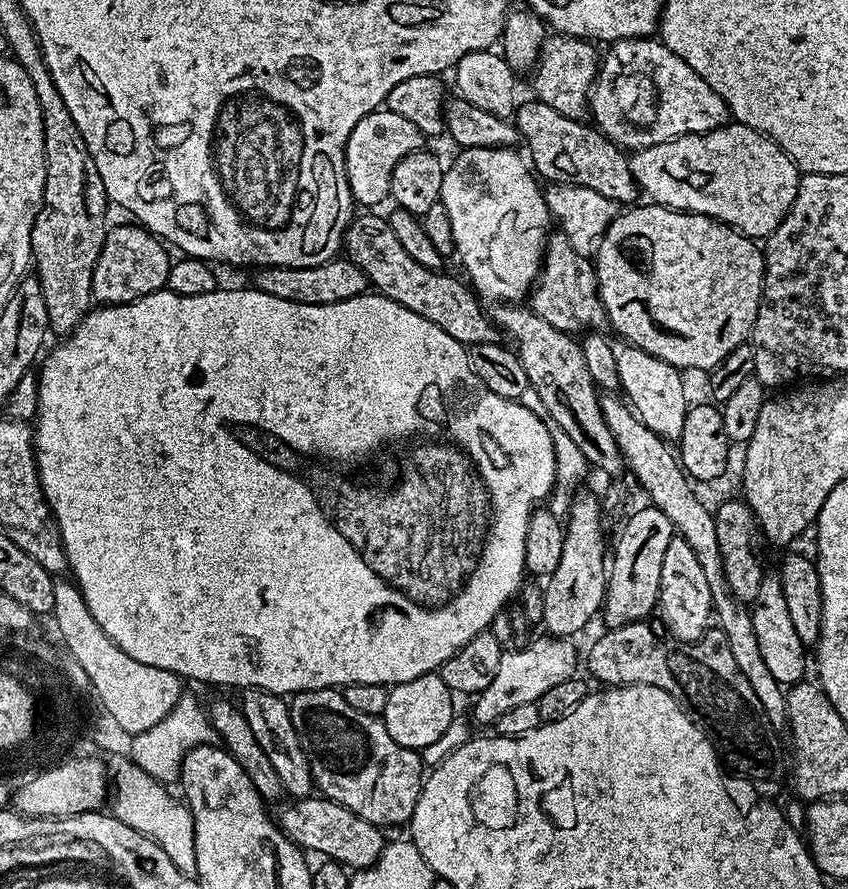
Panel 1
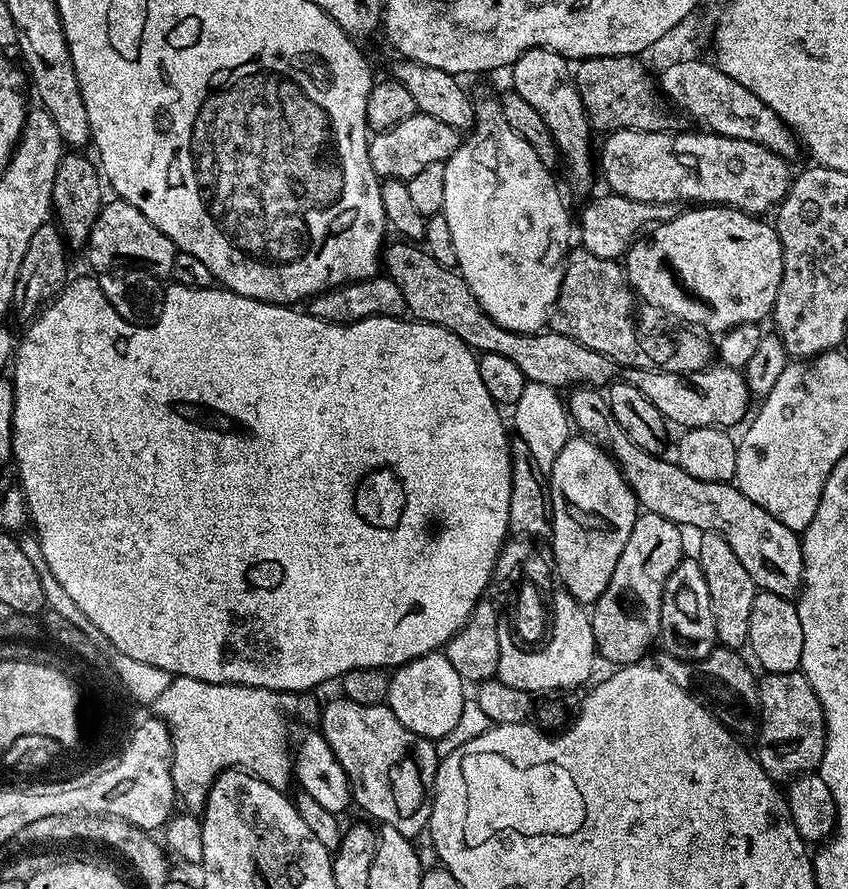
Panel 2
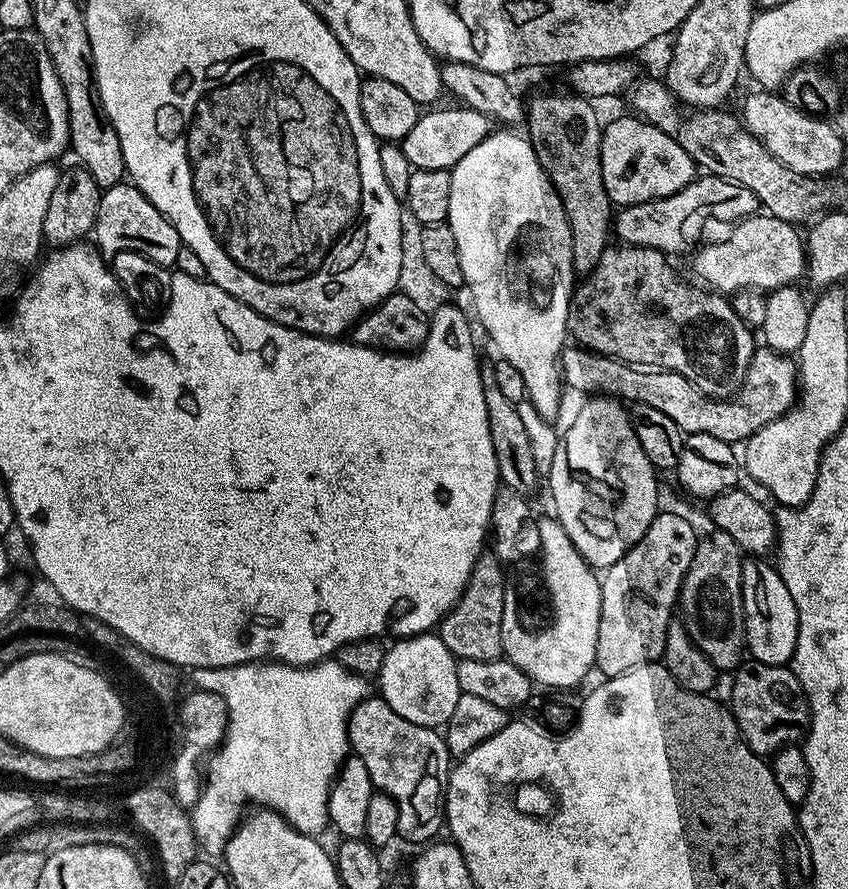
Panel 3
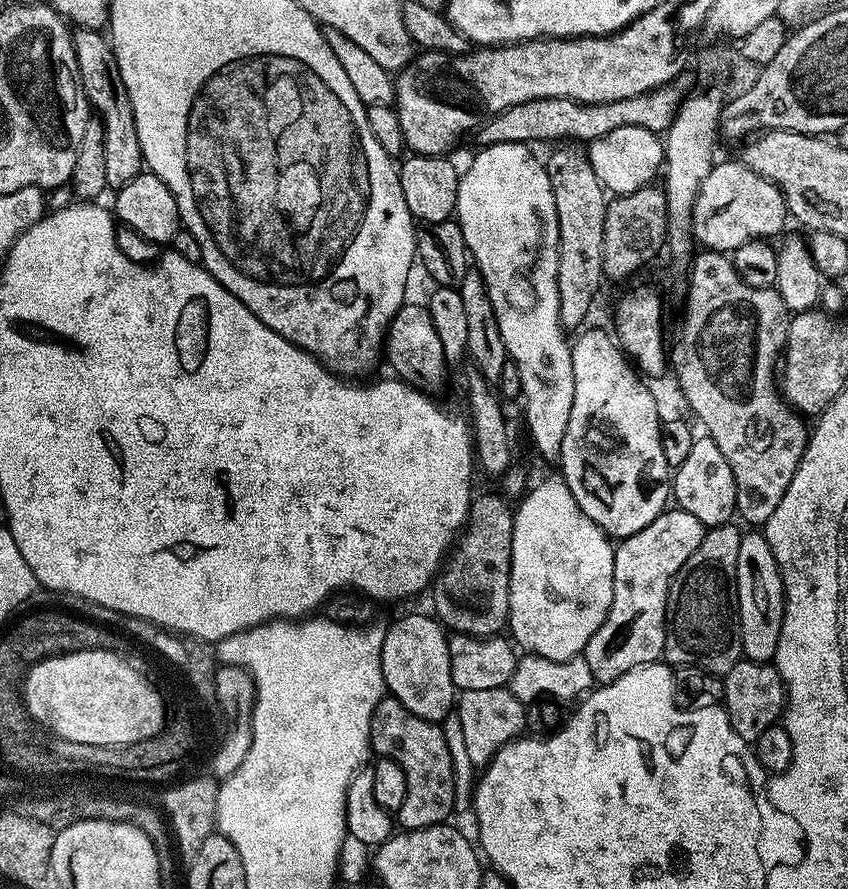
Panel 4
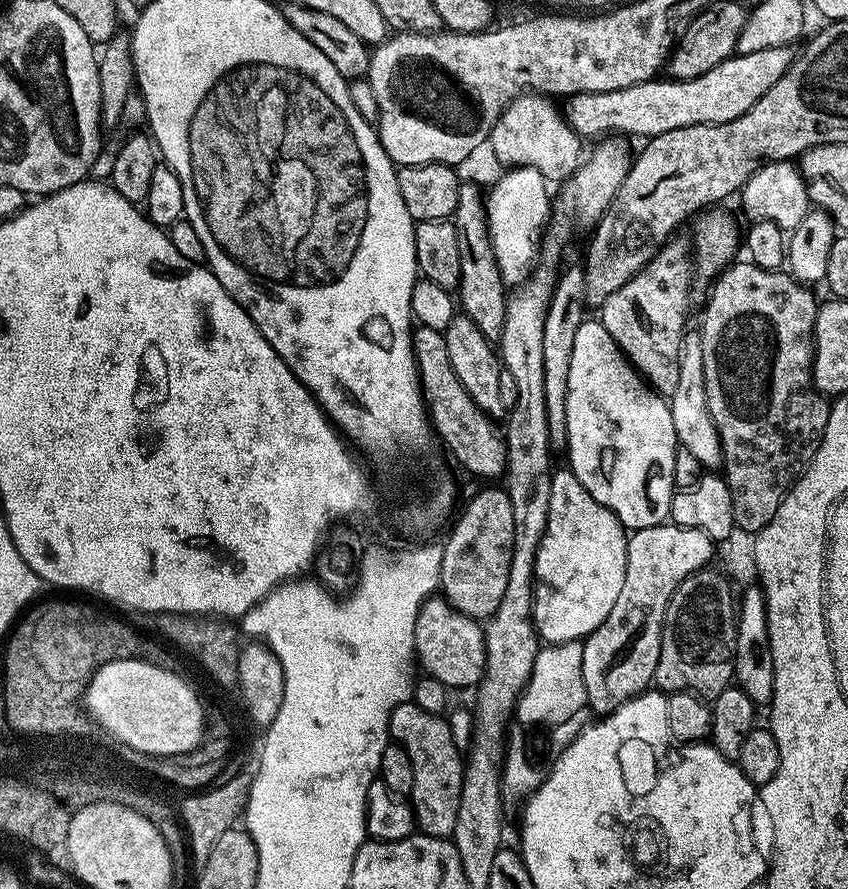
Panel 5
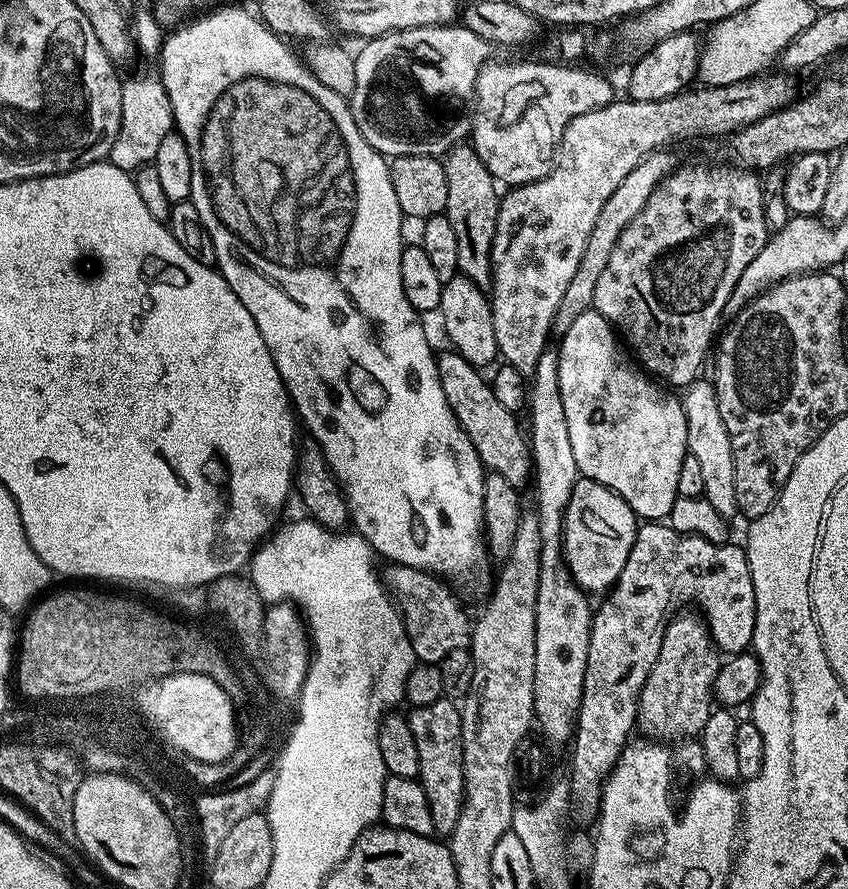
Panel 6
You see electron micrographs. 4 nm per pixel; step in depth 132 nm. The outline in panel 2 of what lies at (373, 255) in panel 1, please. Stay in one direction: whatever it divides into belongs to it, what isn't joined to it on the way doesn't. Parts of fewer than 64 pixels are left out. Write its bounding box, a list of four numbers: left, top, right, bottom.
[382,243,618,390]

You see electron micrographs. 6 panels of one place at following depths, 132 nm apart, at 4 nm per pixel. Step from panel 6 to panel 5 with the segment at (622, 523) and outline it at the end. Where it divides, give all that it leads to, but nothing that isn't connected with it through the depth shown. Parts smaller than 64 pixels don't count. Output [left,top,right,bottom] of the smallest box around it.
[532,466,628,645]

